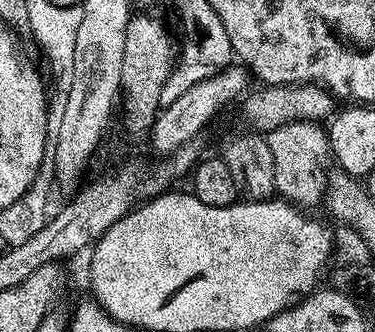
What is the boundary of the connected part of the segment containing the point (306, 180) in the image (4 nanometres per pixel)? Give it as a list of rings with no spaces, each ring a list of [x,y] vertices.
[[[299,120],[286,122],[265,135],[268,147],[272,150],[273,167],[275,168],[274,189],[279,199],[285,200],[299,208],[314,206],[323,201],[328,182],[322,178],[322,165],[331,161],[330,135],[322,130],[317,121]]]

